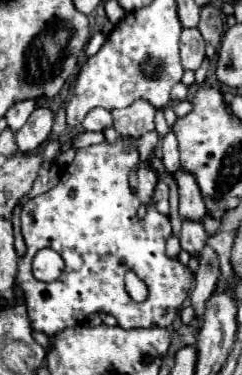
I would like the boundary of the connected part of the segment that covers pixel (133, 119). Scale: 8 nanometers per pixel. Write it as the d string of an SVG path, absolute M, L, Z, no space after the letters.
M139 98L137 102L129 104L127 108L121 110L113 110L113 128L121 134L121 136L143 136L145 132L153 130L153 116L155 116L155 108L149 106L149 102L145 102L143 98Z

